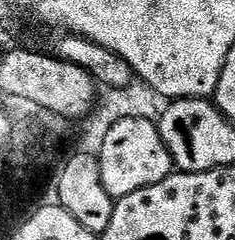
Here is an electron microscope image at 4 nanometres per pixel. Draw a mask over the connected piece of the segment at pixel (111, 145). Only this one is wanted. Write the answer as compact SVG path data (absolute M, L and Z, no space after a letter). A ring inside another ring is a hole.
M121 119L119 123L114 123L105 136L98 158L101 183L105 183L105 191L116 199L153 187L153 183L161 183L173 172L171 153L161 139L158 124L145 119Z

